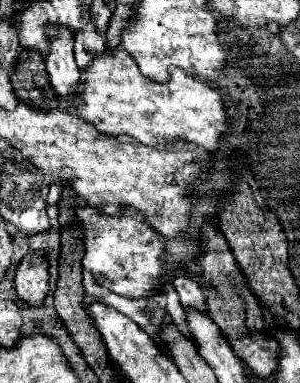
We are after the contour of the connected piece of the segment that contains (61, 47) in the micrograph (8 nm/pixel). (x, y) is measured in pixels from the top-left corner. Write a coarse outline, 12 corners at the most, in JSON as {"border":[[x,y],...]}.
{"border":[[48,26],[46,72],[58,96],[76,94],[80,70],[66,26]]}

